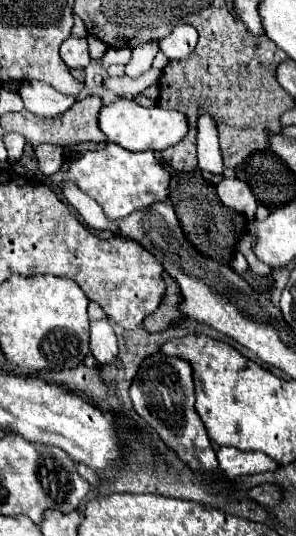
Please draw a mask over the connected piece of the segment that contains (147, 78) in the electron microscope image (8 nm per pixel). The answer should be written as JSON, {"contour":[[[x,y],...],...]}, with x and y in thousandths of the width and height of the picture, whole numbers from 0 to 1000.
{"contour":[[[510,127],[503,134],[490,134],[483,142],[470,146],[436,146],[436,142],[416,142],[416,146],[355,146],[355,160],[375,164],[389,175],[409,175],[409,179],[463,179],[476,175],[490,164],[503,164],[510,157],[537,157],[537,146],[544,146],[544,134],[530,127]]]}

